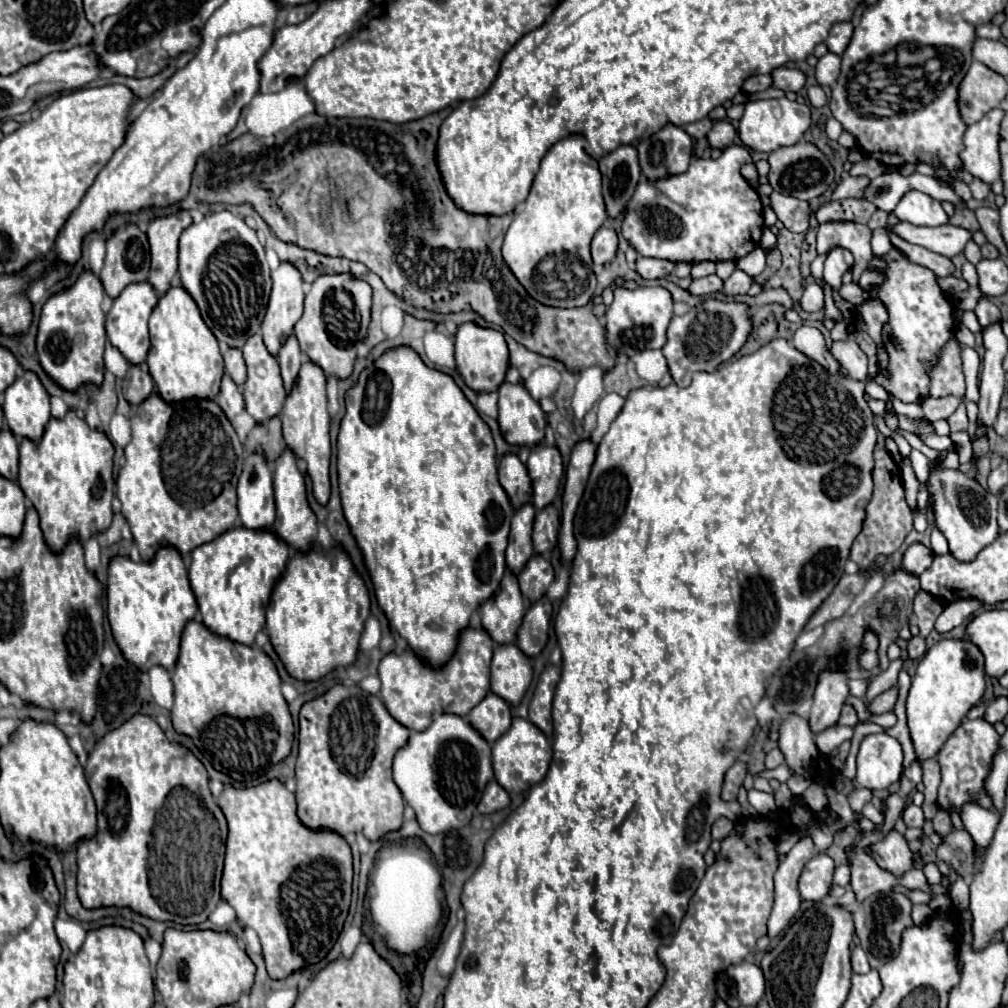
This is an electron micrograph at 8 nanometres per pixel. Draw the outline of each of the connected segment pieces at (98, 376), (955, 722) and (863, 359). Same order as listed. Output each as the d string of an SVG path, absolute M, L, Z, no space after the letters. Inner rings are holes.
M85 270L79 280L65 292L51 296L39 320L37 334L37 356L45 374L63 390L75 392L85 384L101 386L105 366L103 366L103 350L105 350L105 312L101 310L105 292L101 280Z
M941 640L927 650L917 666L907 696L907 726L911 732L915 758L925 762L935 758L947 738L959 728L967 712L981 702L985 694L983 656L969 640Z
M837 340L831 344L829 352L841 364L841 368L845 368L849 378L867 382L867 356L855 340Z

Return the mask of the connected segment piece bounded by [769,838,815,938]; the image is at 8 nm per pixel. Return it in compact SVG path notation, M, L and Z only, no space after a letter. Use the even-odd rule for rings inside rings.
M801 838L785 856L785 860L781 860L775 872L775 904L769 916L769 938L775 938L789 928L799 912L801 896L797 884L803 866L813 858L813 850L815 844L811 838Z

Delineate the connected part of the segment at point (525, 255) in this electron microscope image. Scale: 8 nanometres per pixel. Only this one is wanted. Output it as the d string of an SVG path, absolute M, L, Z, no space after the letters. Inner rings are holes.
M569 136L549 148L531 192L515 214L501 248L505 264L531 298L553 308L577 308L591 302L597 280L590 253L593 234L607 220L597 160L583 150L581 136Z

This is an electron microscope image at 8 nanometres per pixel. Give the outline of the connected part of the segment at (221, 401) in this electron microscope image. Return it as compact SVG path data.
M225 374L223 382L221 382L221 392L217 396L217 404L221 406L221 410L225 412L225 416L229 420L233 420L235 416L239 416L245 410L245 400L239 388L235 388L233 380Z

